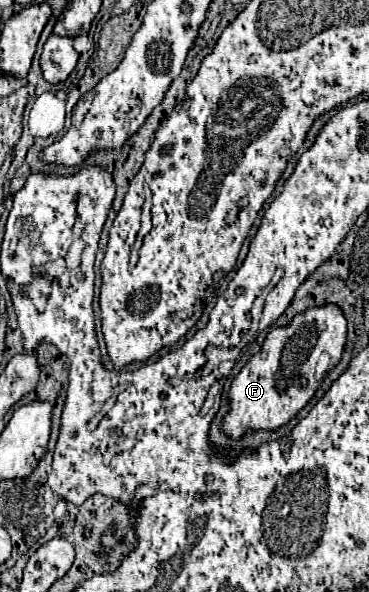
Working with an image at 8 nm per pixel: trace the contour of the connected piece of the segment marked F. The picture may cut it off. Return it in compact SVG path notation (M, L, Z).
M326 303L322 307L306 309L292 317L284 327L274 327L258 351L236 375L230 385L230 411L224 417L224 433L240 439L246 431L278 429L290 421L316 393L318 381L314 377L318 357L326 351L336 365L346 345L348 321L338 305Z

